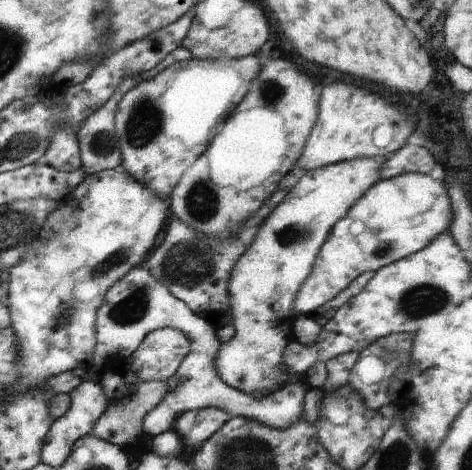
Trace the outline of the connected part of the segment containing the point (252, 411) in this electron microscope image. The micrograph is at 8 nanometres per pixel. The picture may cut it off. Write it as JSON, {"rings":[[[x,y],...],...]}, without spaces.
{"rings":[[[144,265],[135,267],[127,276],[121,278],[107,292],[107,298],[99,309],[97,320],[98,344],[95,349],[95,366],[111,367],[114,359],[127,360],[142,344],[146,334],[153,330],[172,327],[188,336],[190,352],[184,357],[178,370],[166,381],[168,392],[158,402],[154,410],[144,417],[143,430],[152,438],[175,426],[175,419],[190,410],[202,408],[220,408],[228,414],[252,418],[264,426],[278,430],[288,428],[303,414],[304,398],[310,387],[299,380],[296,384],[284,385],[276,392],[268,393],[264,398],[252,398],[220,380],[214,361],[220,350],[215,327],[202,317],[194,314],[187,304],[168,292],[168,286],[159,282],[148,272]]]}

